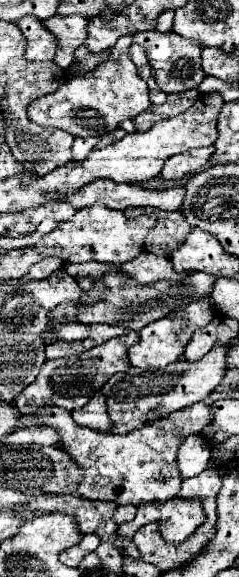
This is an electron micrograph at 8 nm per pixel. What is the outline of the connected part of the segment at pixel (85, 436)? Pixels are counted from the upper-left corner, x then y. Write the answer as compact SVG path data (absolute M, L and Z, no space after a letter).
M199 401L127 435L105 435L79 427L71 419L71 413L59 407L41 409L35 417L27 419L37 425L51 425L59 431L61 445L85 471L77 495L97 501L113 501L117 505L141 505L147 501L169 501L179 495L183 479L177 467L177 451L185 437L201 435L203 429L211 425L213 417L209 405Z

